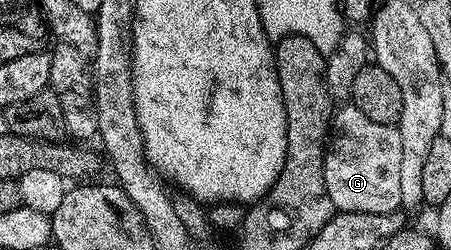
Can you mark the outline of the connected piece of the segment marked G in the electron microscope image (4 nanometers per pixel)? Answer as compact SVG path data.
M346 103L341 106L342 109L333 114L332 132L328 137L326 146L326 158L324 159L324 187L328 187L328 199L332 199L335 210L343 213L355 213L356 211L364 211L365 213L397 213L402 204L402 196L400 195L400 131L397 125L385 125L384 123L376 123L372 119L368 119L368 115L364 115L364 111L360 111L354 104Z

